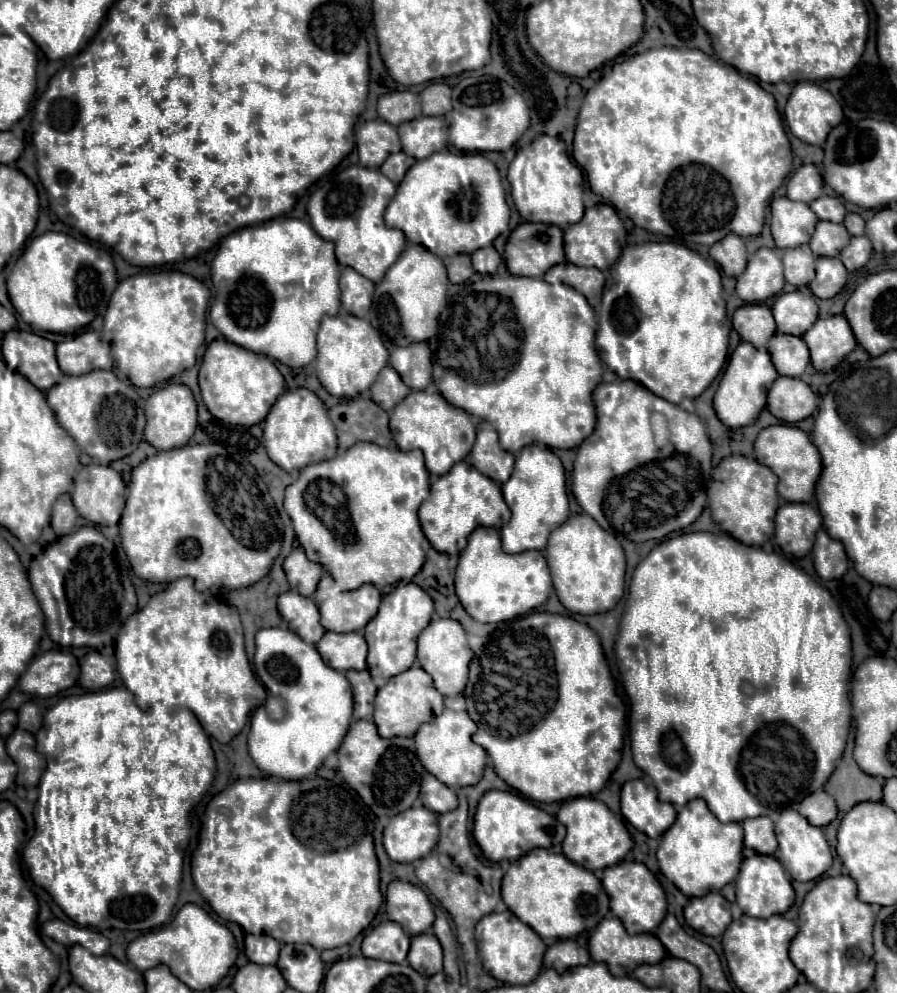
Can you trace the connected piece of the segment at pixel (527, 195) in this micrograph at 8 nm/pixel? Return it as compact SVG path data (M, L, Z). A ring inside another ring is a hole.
M539 135L531 145L519 149L509 165L507 179L511 183L511 197L525 221L547 225L573 225L583 217L583 173L571 163L567 145L559 137Z

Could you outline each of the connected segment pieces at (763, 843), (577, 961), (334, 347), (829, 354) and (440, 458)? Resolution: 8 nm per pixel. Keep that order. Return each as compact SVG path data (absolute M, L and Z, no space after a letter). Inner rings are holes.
M755 817L751 821L743 821L745 831L745 847L763 855L773 855L777 849L773 821L769 817Z
M565 939L565 941L555 941L553 945L547 947L543 963L545 963L545 967L565 971L569 967L587 965L589 961L591 961L591 955L587 953L585 947L581 947L573 939Z
M335 315L323 317L317 331L317 359L315 369L321 385L335 397L357 397L367 391L377 373L387 365L389 353L379 337L379 333L371 327L369 321L359 319L355 315Z
M843 315L817 319L803 335L803 341L811 351L813 367L821 373L833 371L857 345Z
M411 391L393 409L389 429L399 449L423 451L425 467L431 475L449 473L451 465L463 461L469 455L475 441L475 425L471 417L463 409L449 405L439 393L427 393L427 391Z

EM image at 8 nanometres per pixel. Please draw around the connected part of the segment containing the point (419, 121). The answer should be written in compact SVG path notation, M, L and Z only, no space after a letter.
M417 117L397 127L401 147L409 157L425 159L447 145L447 123L443 117Z

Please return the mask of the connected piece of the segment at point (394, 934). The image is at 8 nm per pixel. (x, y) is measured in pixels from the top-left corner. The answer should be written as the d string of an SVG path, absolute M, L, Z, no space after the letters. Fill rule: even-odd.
M385 921L371 929L361 943L361 951L365 957L381 959L389 963L403 963L409 951L409 935L395 925L393 921Z

